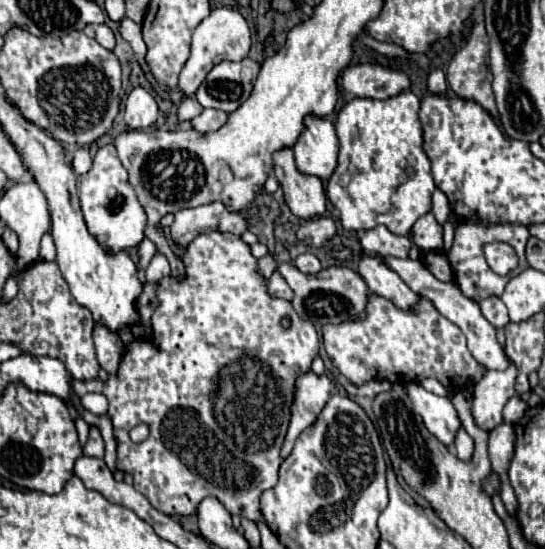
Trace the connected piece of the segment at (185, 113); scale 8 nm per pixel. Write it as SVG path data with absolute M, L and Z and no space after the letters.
M183 99L183 101L181 101L181 105L179 105L177 115L179 115L179 119L181 119L181 121L189 121L189 119L197 117L201 111L203 111L203 107L201 107L195 99Z

